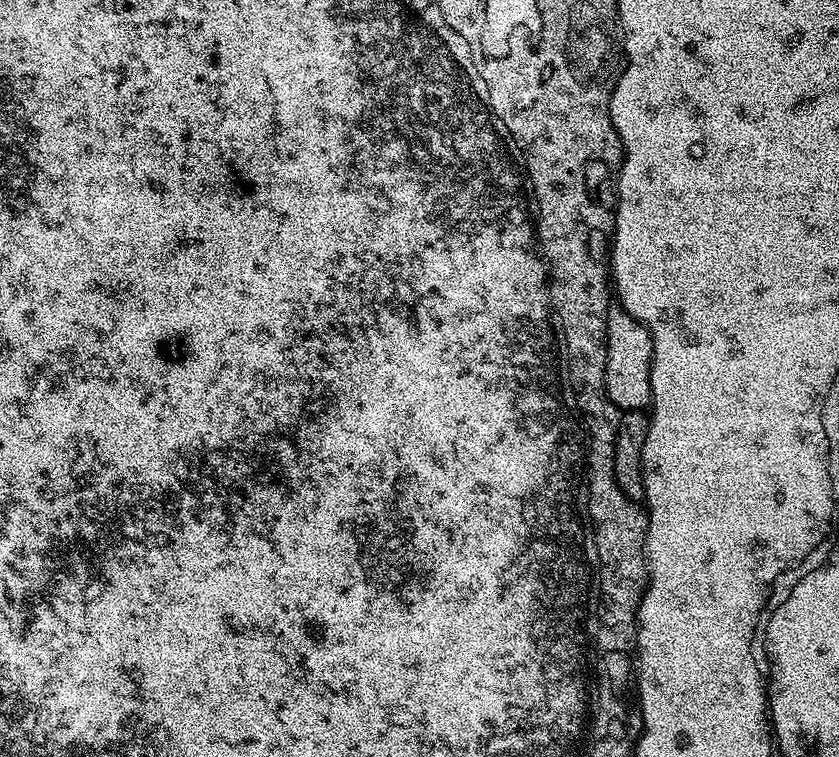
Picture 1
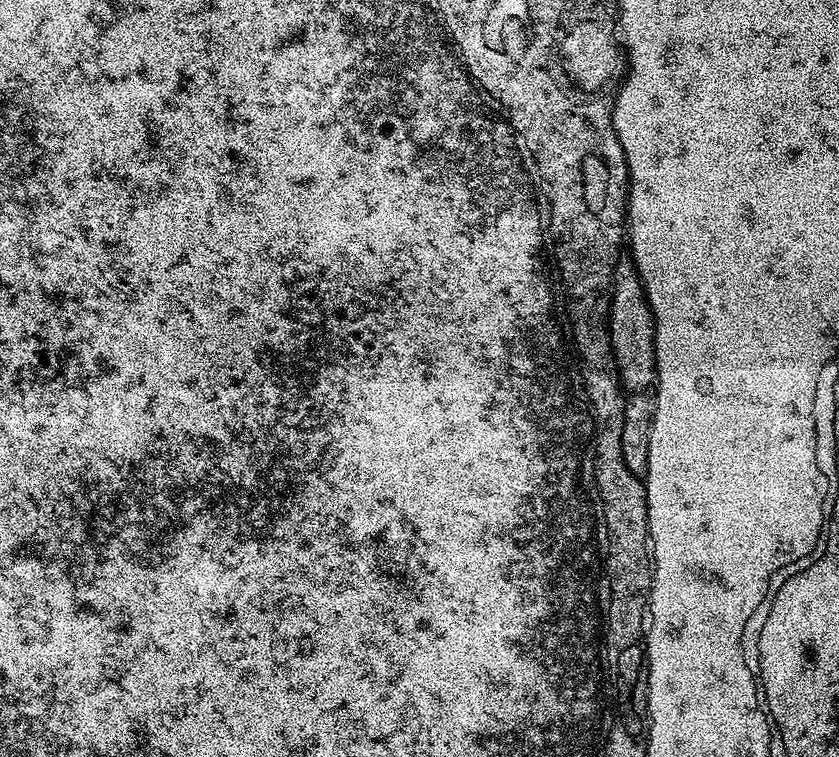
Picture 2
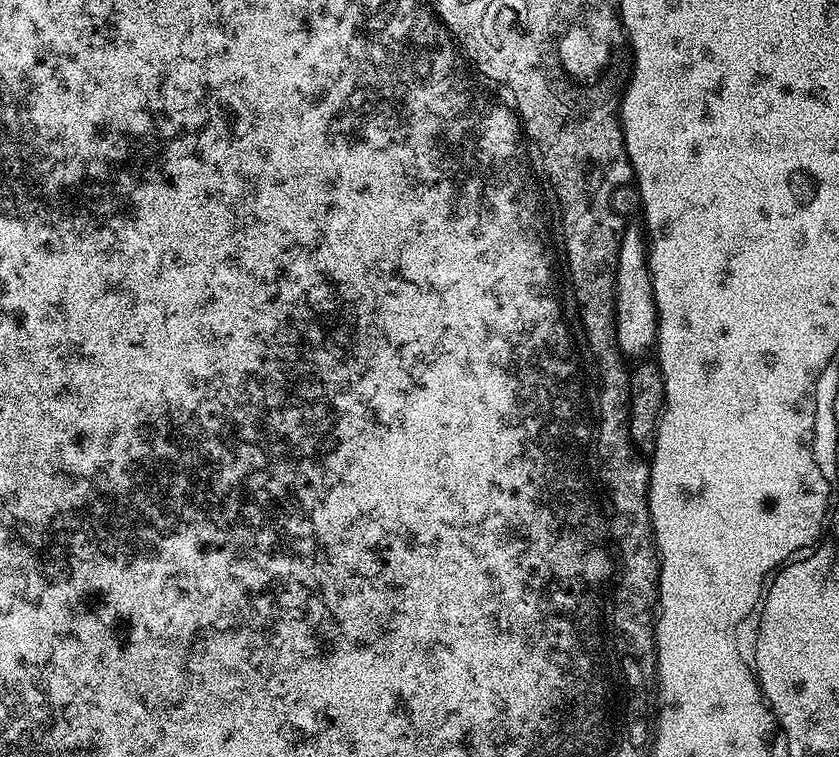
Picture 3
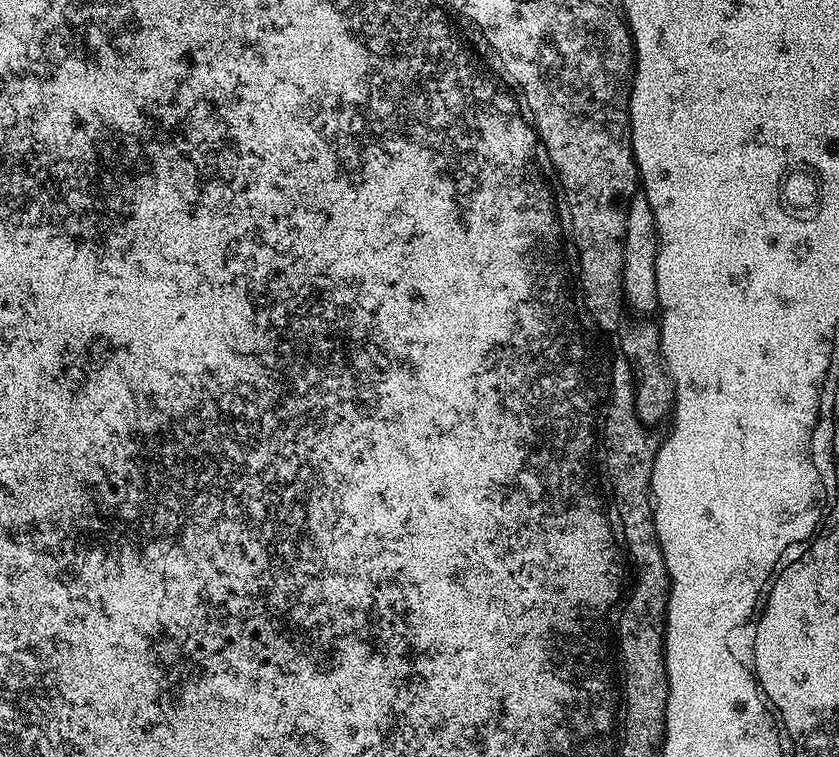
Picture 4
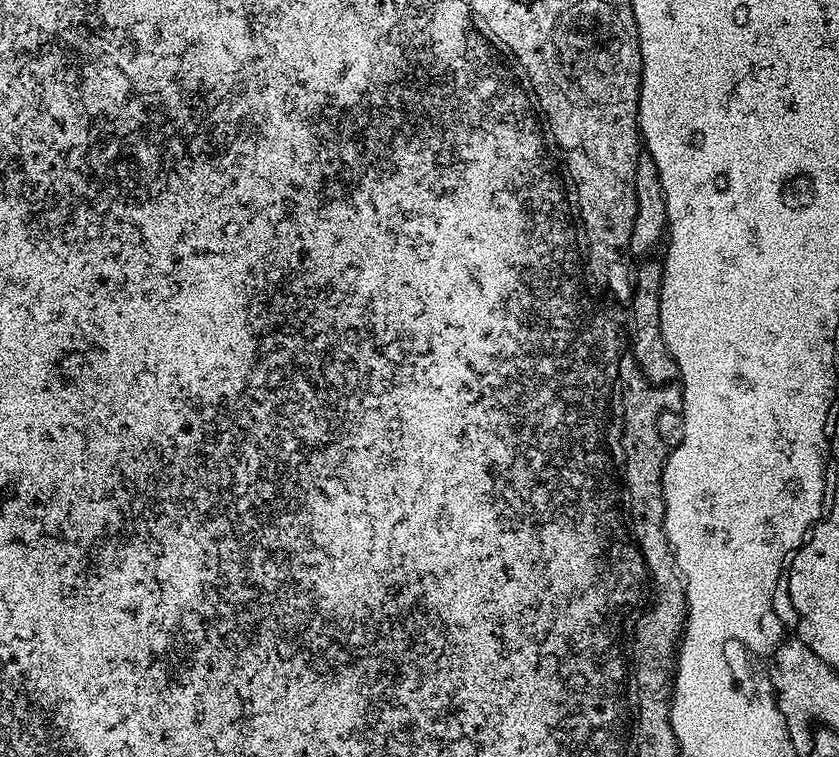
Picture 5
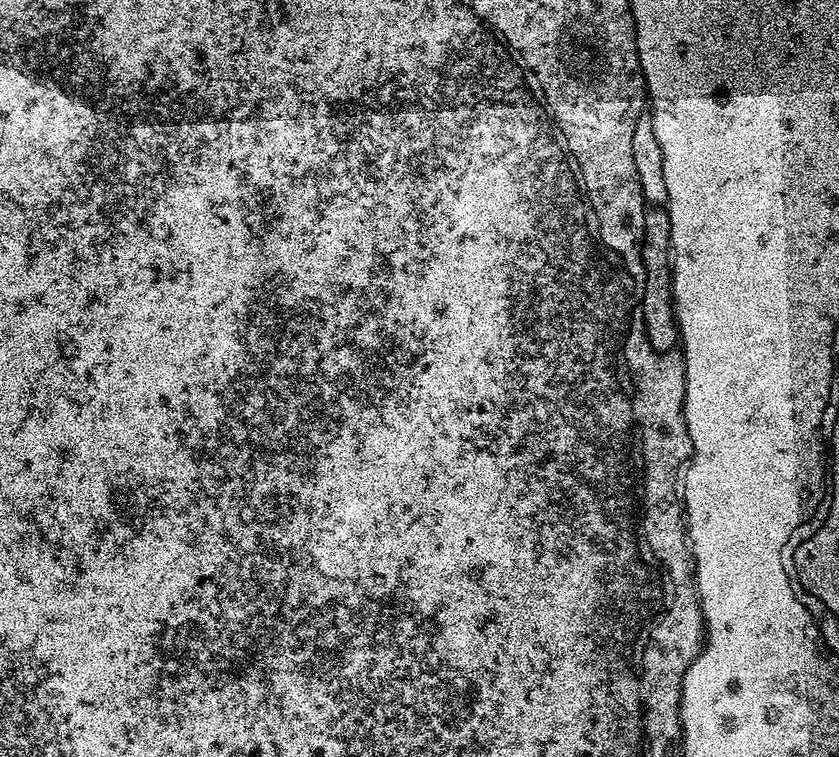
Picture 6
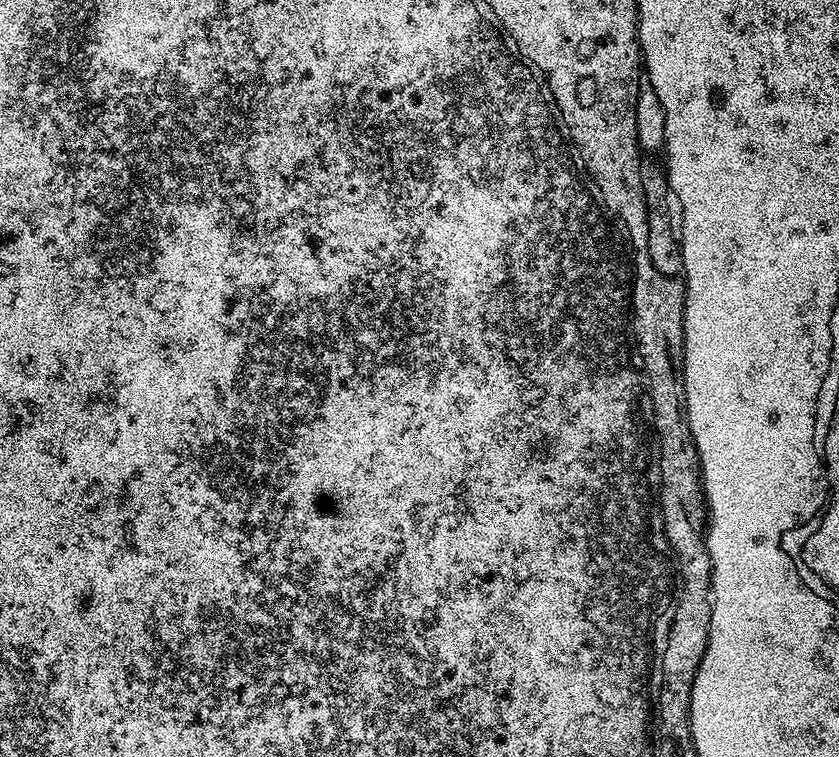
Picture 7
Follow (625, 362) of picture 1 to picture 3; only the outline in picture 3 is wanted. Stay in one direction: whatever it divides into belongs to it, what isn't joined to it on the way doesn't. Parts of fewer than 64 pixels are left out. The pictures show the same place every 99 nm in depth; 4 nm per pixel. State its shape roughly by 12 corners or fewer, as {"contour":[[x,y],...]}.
{"contour":[[625,227],[616,341],[628,358],[658,339],[645,229]]}

